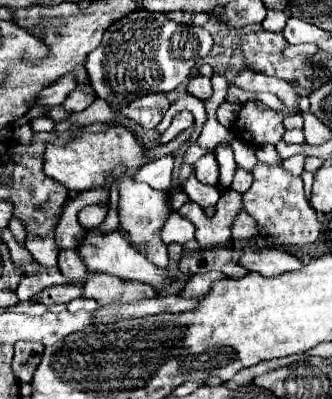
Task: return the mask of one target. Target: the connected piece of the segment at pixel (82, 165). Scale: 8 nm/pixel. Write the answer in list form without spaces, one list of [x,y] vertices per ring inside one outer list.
[[[117,126],[109,128],[107,132],[91,134],[91,132],[81,132],[79,138],[73,138],[67,146],[53,146],[49,144],[45,150],[45,174],[61,182],[69,192],[85,192],[91,188],[105,188],[107,176],[117,168],[117,166],[127,166],[127,168],[139,168],[145,164],[145,148],[139,144],[139,140],[133,136],[131,130]]]

